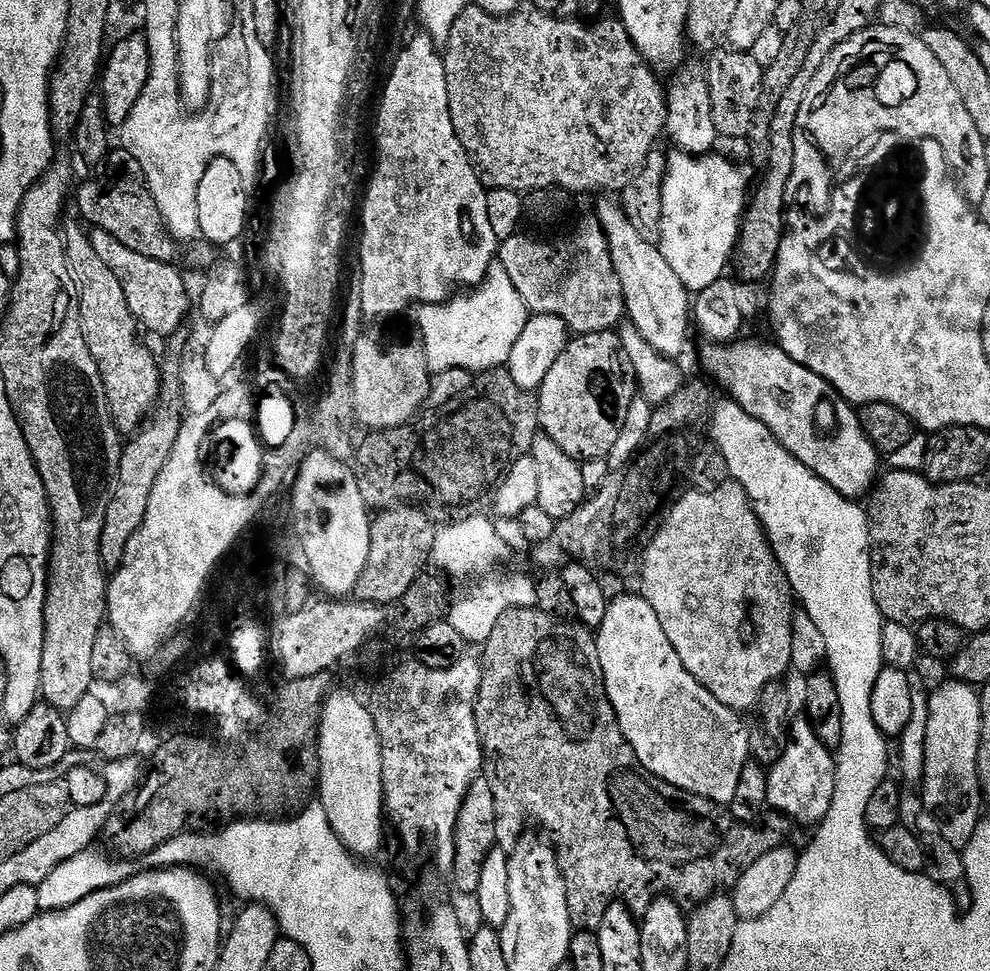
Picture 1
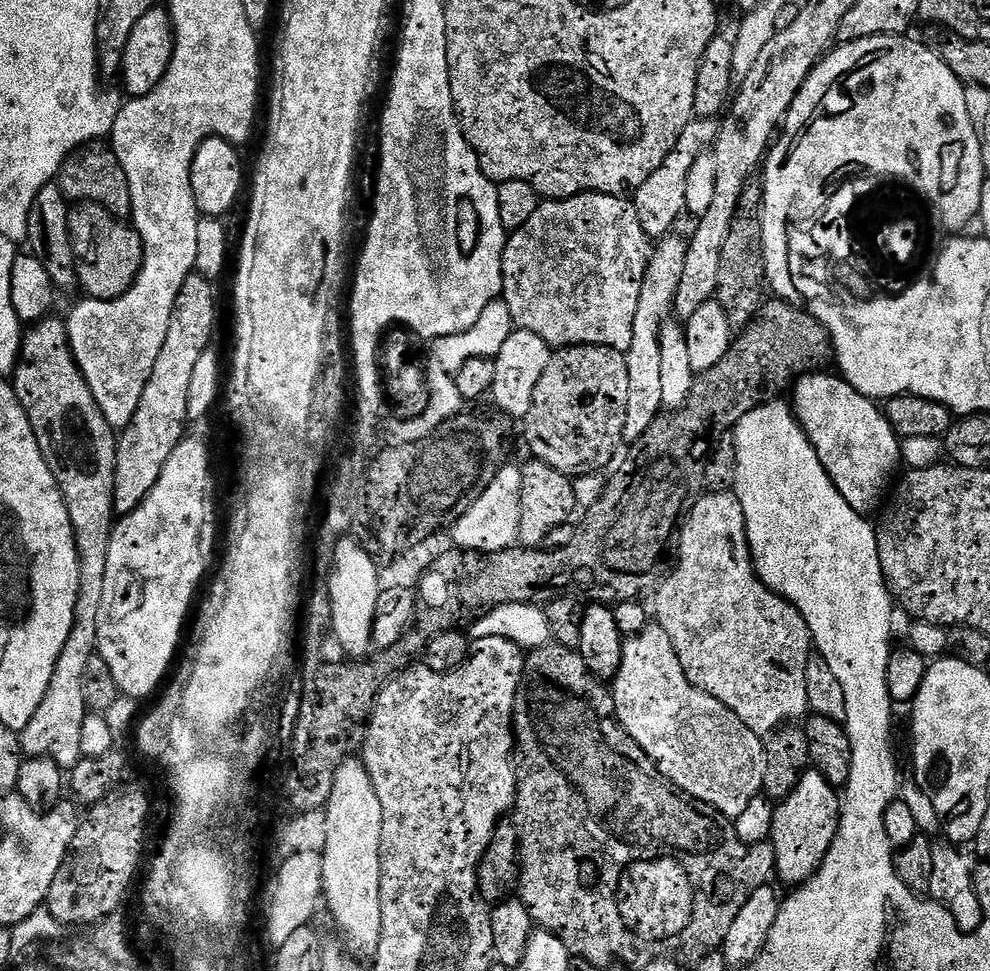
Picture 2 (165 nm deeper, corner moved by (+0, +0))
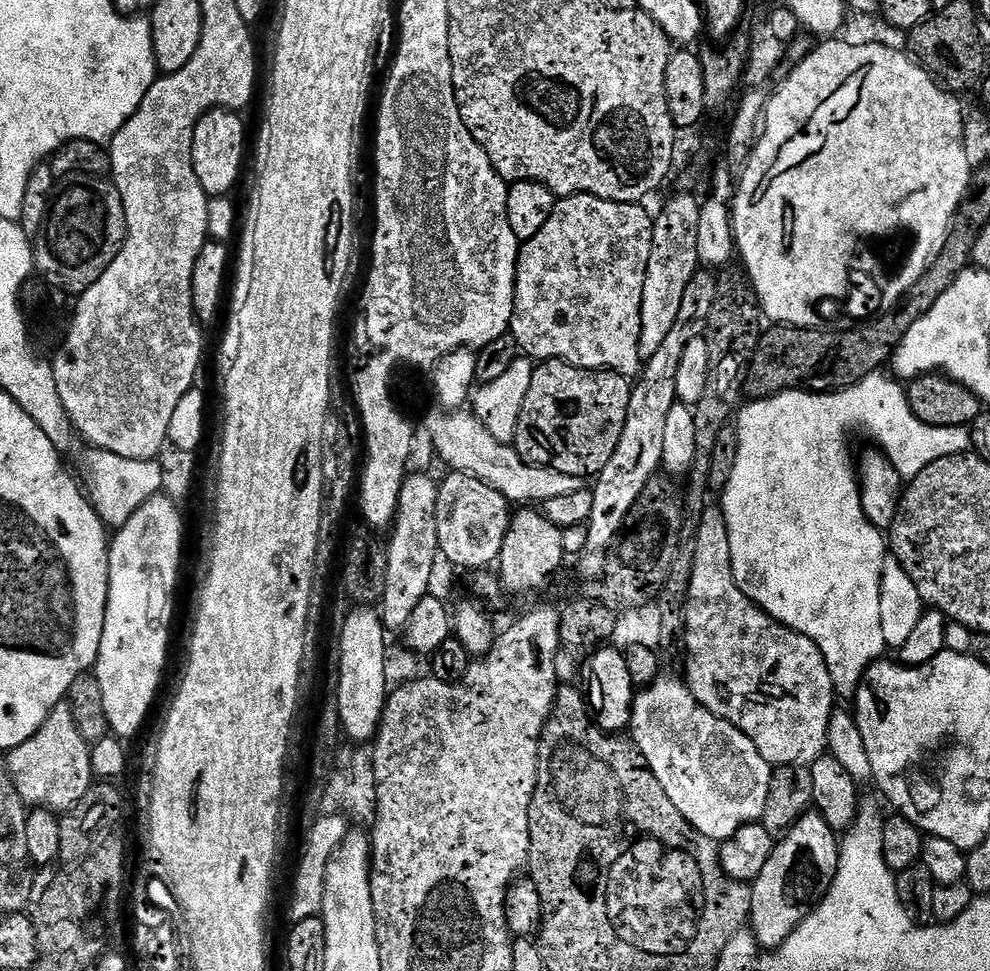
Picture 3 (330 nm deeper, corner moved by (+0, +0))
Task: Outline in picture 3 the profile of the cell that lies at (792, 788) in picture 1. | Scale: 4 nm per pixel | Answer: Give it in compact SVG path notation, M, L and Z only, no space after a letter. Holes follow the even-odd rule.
M810 810L805 816L798 818L798 822L794 822L792 829L775 841L773 852L770 854L770 858L767 859L766 866L763 867L756 880L753 880L750 884L752 890L750 930L756 936L756 941L760 943L761 949L781 948L786 942L786 938L790 938L792 931L815 908L819 908L821 902L824 901L825 894L830 890L830 886L838 874L839 861L840 840L837 833L815 810Z

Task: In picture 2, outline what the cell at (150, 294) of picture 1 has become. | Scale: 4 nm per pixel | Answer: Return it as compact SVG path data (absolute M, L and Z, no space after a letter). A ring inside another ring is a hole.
M77 203L68 213L76 279L93 300L113 300L126 294L136 281L144 261L144 243L131 223L122 222L110 210L97 204Z

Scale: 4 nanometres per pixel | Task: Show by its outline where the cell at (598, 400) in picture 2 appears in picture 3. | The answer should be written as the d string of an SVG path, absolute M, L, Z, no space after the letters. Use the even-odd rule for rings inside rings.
M546 360L532 369L530 390L522 402L514 447L530 464L562 470L562 474L595 478L610 462L626 426L632 384L629 377L595 368L579 368L565 360Z

